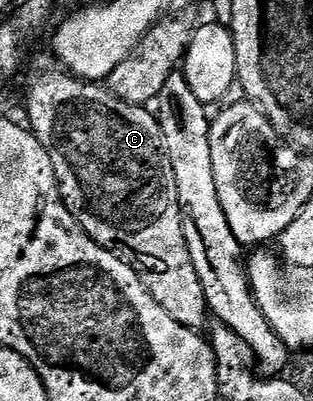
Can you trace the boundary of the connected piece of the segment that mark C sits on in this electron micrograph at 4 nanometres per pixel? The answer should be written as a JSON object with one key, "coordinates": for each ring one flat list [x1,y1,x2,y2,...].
{"coordinates":[[47,70,32,80,31,91,27,94,26,121,31,133,41,140,45,152,49,152,49,160,53,160,63,203,94,242,131,265,153,300,157,300,177,324,202,331,209,319,207,301,197,268,193,268,189,256,177,196,177,176,173,176,173,160,167,151,158,117,152,111,150,114,147,106,131,106,114,97,106,85,59,70]]}

